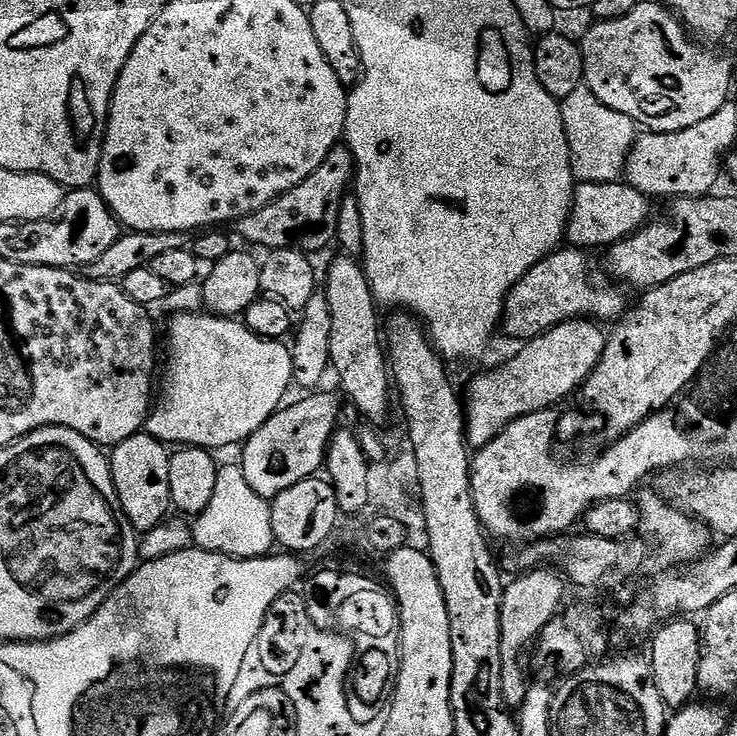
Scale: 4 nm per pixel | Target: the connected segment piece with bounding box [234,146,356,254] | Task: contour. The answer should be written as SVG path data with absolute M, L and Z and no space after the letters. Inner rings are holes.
M337 146L330 150L326 162L310 174L294 190L282 194L274 202L262 206L262 210L254 210L248 216L235 221L234 228L240 231L240 236L248 244L257 244L265 250L277 248L301 249L312 254L315 248L324 248L336 239L338 214L345 196L349 195L350 185L354 180L356 160L352 149L347 146Z

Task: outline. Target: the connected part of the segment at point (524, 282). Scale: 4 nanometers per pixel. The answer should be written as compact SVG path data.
M561 246L534 265L508 292L508 298L504 302L502 332L520 340L519 342L527 342L567 320L619 320L626 311L624 296L620 293L621 285L613 282L607 275L599 276L592 269L588 256L587 251Z

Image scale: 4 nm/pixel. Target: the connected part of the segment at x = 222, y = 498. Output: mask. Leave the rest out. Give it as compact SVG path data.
M239 463L236 464L228 464L225 466L217 467L216 473L218 474L218 482L214 482L214 495L210 498L210 506L206 506L206 510L202 510L200 515L195 517L194 523L196 524L192 528L192 532L188 523L185 519L179 517L171 517L169 519L164 520L158 526L154 528L154 530L150 530L148 532L143 533L143 536L139 539L137 543L137 555L143 560L157 560L160 557L168 556L170 553L181 552L181 550L191 547L193 542L195 547L205 548L208 552L217 552L218 554L222 554L223 556L233 556L234 558L238 558L239 560L249 560L250 558L258 558L259 556L269 555L273 551L274 545L276 544L276 539L274 538L274 526L272 525L272 505L269 503L265 497L262 497L258 494L258 490L254 490L254 486L250 486L250 482L246 482L246 474L244 473L243 467Z

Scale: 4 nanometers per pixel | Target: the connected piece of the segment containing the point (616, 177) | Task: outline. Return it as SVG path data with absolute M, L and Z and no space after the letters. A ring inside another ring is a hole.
M587 86L563 101L564 129L566 142L572 151L572 173L577 181L585 184L610 184L619 181L625 175L628 156L638 137L638 126L626 114L610 110L598 102Z

